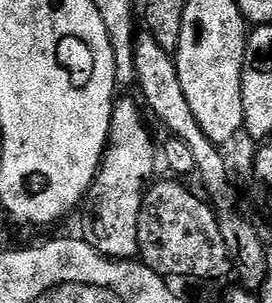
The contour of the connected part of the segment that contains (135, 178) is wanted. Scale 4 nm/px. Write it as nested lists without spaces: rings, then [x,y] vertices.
[[[120,98],[113,103],[108,147],[104,149],[104,158],[82,205],[82,212],[88,215],[87,235],[92,247],[113,259],[139,257],[138,218],[142,214],[144,193],[157,175],[158,144],[152,141],[152,132],[144,121],[141,101],[136,100]]]

